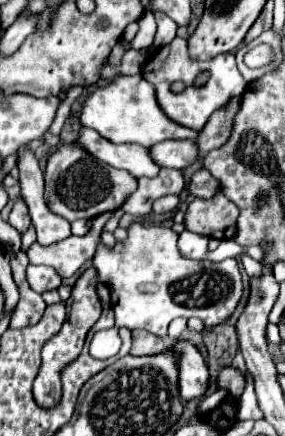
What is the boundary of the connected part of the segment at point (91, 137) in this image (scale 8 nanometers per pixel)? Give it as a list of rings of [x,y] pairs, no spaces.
[[[81,127],[79,137],[75,139],[75,145],[85,149],[89,155],[99,159],[101,163],[111,165],[115,169],[125,169],[137,179],[155,177],[159,173],[159,167],[151,161],[151,155],[147,153],[145,147],[135,145],[135,143],[115,145],[115,143],[99,137],[99,133],[95,133],[95,129]]]

